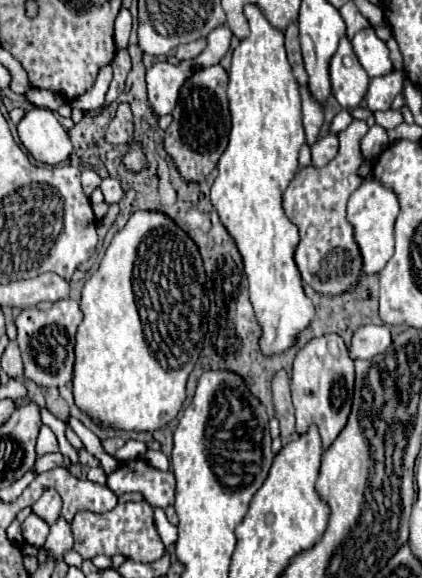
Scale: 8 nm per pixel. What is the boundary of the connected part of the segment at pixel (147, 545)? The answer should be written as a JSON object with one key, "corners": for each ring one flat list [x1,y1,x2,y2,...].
{"corners":[[122,502,108,514,80,512,70,524,74,534,74,550,82,558,94,558,98,554,104,554,104,556,124,554,134,562,154,562,162,558,164,544,156,534,152,514,154,514,154,508,148,502]]}

